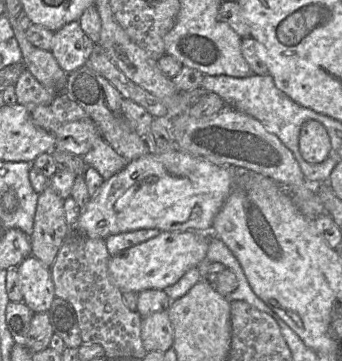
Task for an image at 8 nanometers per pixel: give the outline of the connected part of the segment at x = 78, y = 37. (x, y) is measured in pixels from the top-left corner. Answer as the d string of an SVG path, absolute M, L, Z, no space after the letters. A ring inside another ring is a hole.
M79 20L72 21L54 32L51 53L68 74L86 64L94 45L95 43L81 29Z

